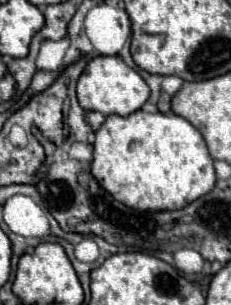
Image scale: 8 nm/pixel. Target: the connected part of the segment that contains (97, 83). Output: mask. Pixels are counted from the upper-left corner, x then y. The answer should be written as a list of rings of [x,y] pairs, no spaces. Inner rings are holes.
[[[96,56],[84,68],[78,80],[78,102],[84,110],[96,110],[104,116],[118,114],[128,116],[144,106],[150,96],[150,88],[142,80],[142,76],[132,70],[120,56]]]

